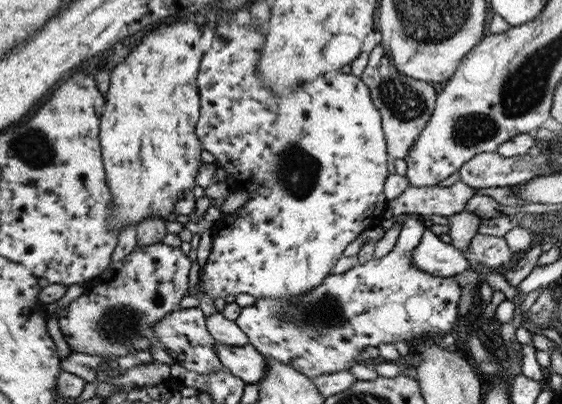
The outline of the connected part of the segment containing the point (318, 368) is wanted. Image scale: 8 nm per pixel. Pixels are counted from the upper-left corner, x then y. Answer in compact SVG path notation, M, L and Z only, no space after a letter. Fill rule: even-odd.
M407 218L403 221L392 250L385 252L384 256L372 256L366 263L358 263L341 274L330 272L320 284L295 299L258 297L252 306L241 308L233 321L248 338L249 344L262 356L290 365L309 379L347 370L354 364L354 356L360 354L366 346L377 347L380 343L394 344L398 341L412 345L418 338L448 334L458 316L460 286L452 277L432 276L411 262L410 253L419 243L425 229L419 221Z

